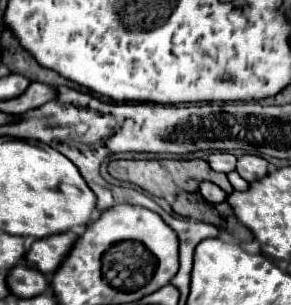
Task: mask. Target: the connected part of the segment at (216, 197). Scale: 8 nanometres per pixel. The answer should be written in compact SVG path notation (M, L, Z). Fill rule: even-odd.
M205 181L205 183L199 185L199 193L203 195L205 201L209 201L209 203L213 203L213 205L223 203L223 201L227 199L227 193L225 193L221 187L217 187L215 183L209 183L209 181Z

